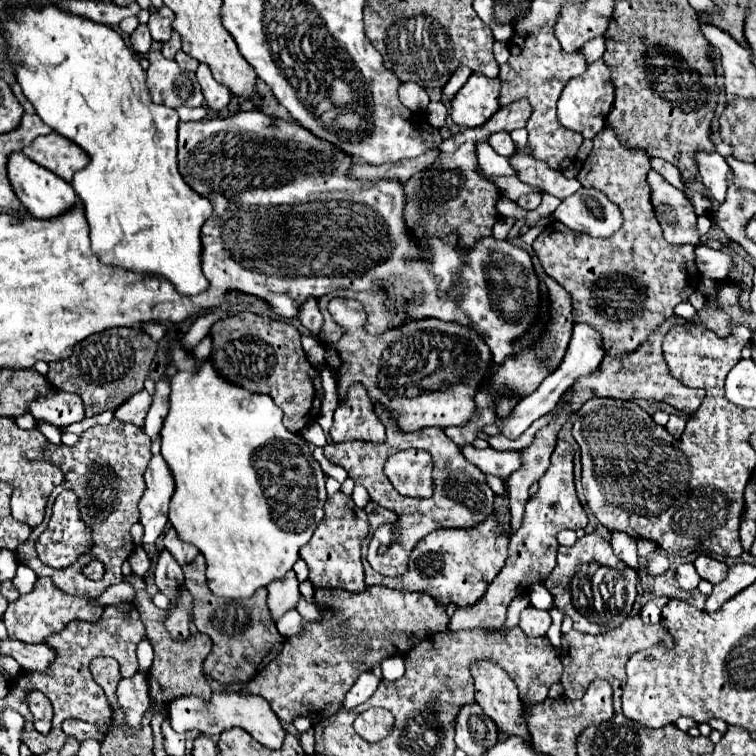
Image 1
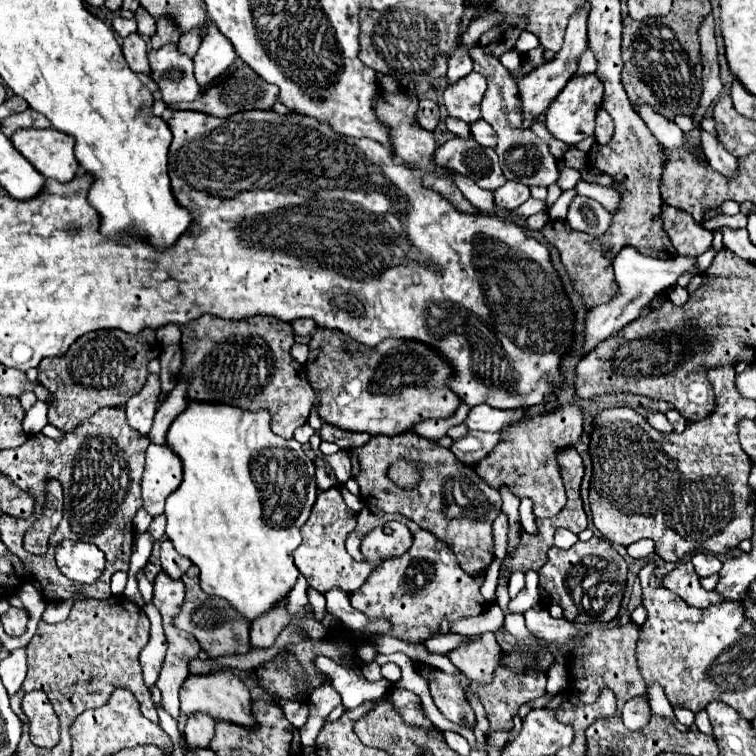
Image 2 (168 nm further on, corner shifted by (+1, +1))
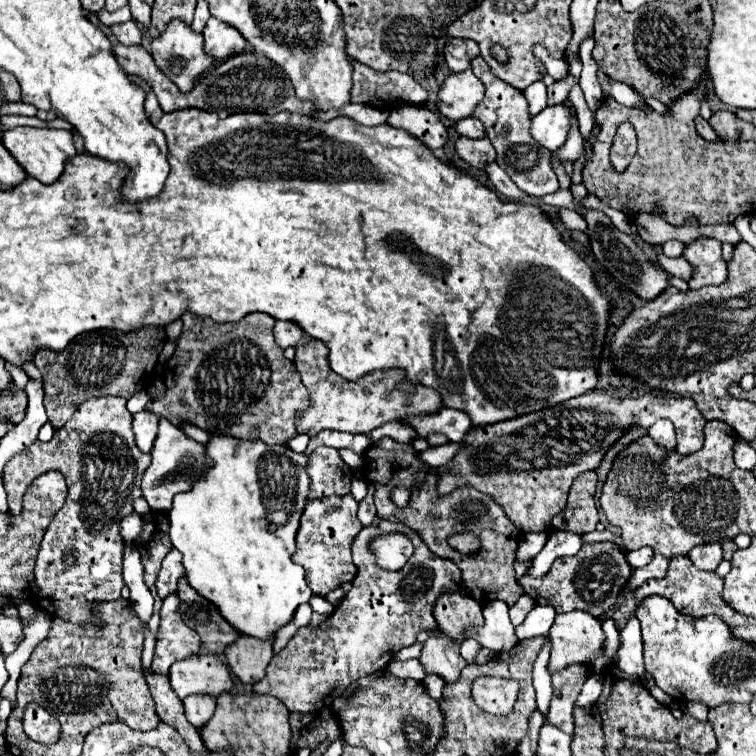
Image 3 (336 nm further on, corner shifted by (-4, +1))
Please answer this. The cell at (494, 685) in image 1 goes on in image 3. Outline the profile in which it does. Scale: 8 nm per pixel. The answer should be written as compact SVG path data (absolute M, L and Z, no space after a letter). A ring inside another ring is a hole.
M443 592L435 602L435 620L441 632L447 632L457 642L463 642L463 628L469 624L483 624L481 604L473 598L459 596L459 592Z

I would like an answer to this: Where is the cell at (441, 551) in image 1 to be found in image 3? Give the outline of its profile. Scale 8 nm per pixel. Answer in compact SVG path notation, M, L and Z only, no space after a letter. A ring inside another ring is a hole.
M375 518L375 522L363 528L355 538L353 562L359 572L341 604L317 630L309 626L299 628L289 644L273 656L267 666L267 676L253 686L253 692L279 698L291 712L319 712L323 706L329 708L333 698L343 694L351 682L383 670L395 652L415 644L415 636L421 630L437 626L433 606L443 590L467 594L459 568L455 568L451 560L435 556L405 524L391 524ZM397 532L413 542L413 556L401 570L383 570L371 562L371 540Z

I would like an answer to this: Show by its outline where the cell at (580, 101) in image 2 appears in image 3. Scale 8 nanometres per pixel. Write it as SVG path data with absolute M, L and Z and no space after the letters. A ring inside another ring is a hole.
M547 106L531 120L531 136L537 144L547 148L549 152L555 152L565 144L569 134L569 108L559 106Z

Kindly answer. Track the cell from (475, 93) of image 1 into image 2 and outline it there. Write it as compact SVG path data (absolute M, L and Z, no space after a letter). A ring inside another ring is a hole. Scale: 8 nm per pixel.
M470 72L444 90L444 106L452 118L474 124L480 118L480 102L488 84L478 72Z

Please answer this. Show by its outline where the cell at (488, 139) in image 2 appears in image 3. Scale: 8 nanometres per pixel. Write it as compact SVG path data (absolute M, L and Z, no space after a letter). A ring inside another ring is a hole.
M463 118L459 122L455 122L455 130L459 136L467 136L467 138L481 138L485 136L483 124L477 118Z

